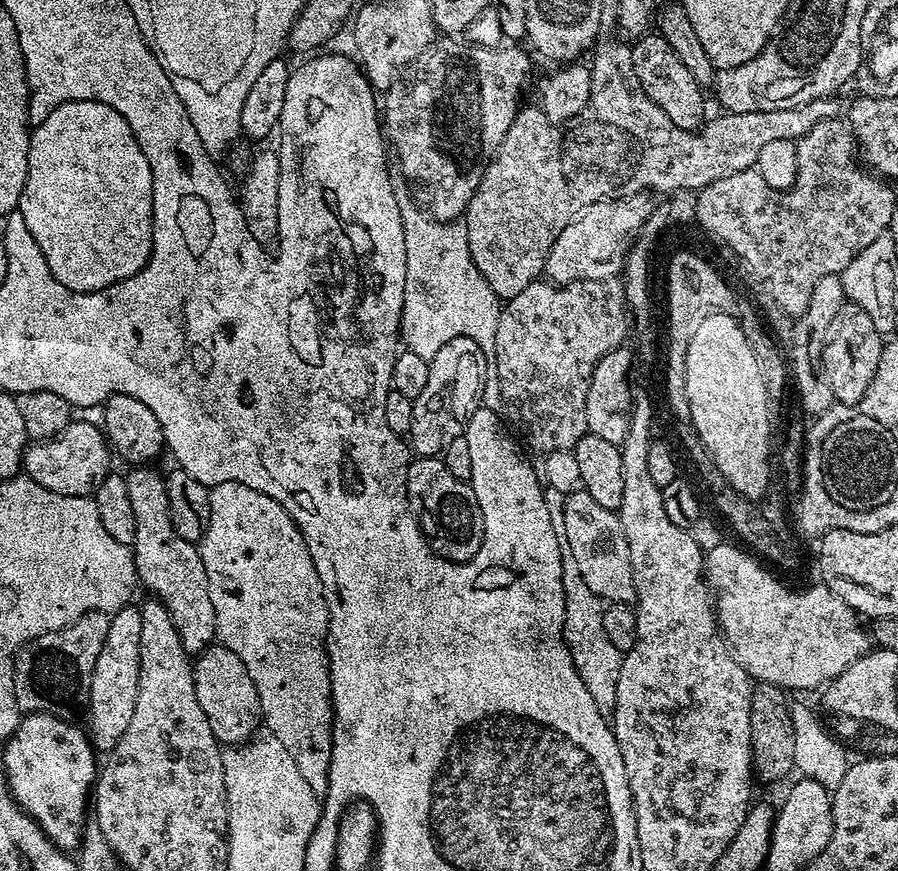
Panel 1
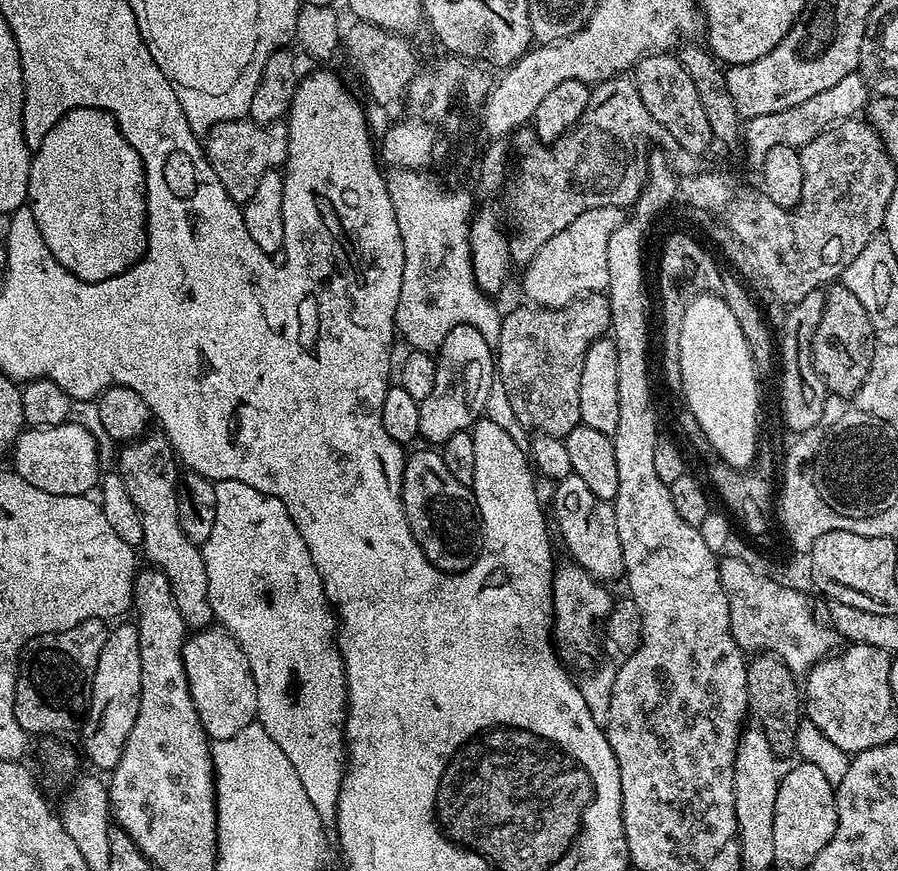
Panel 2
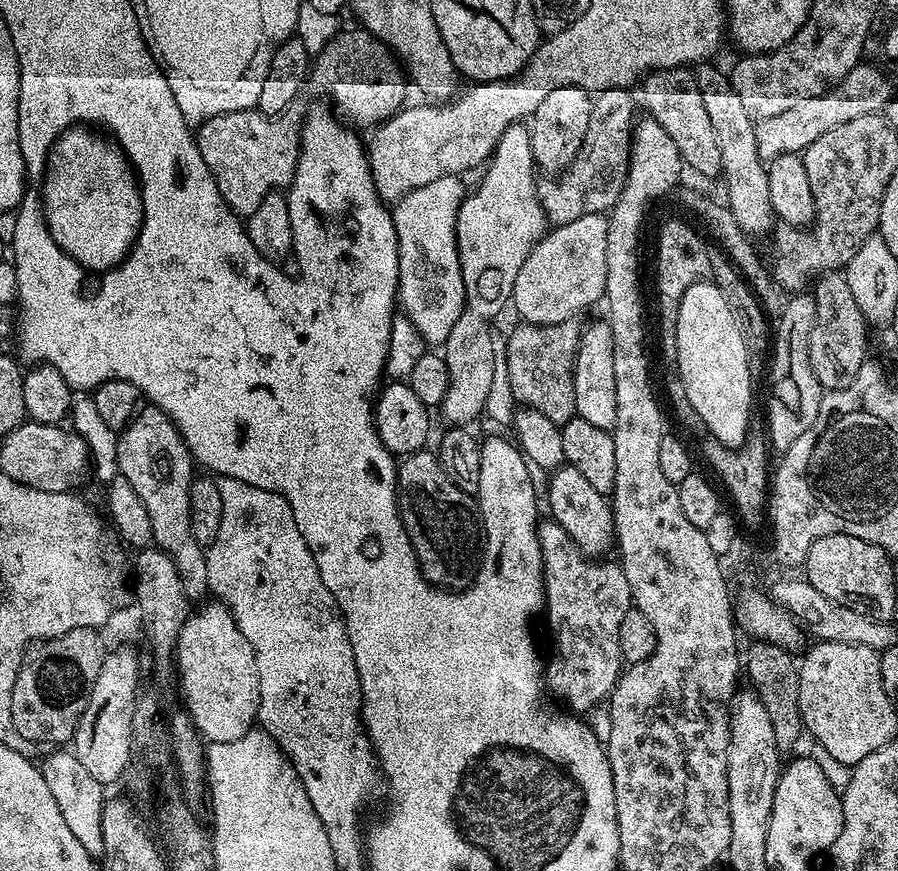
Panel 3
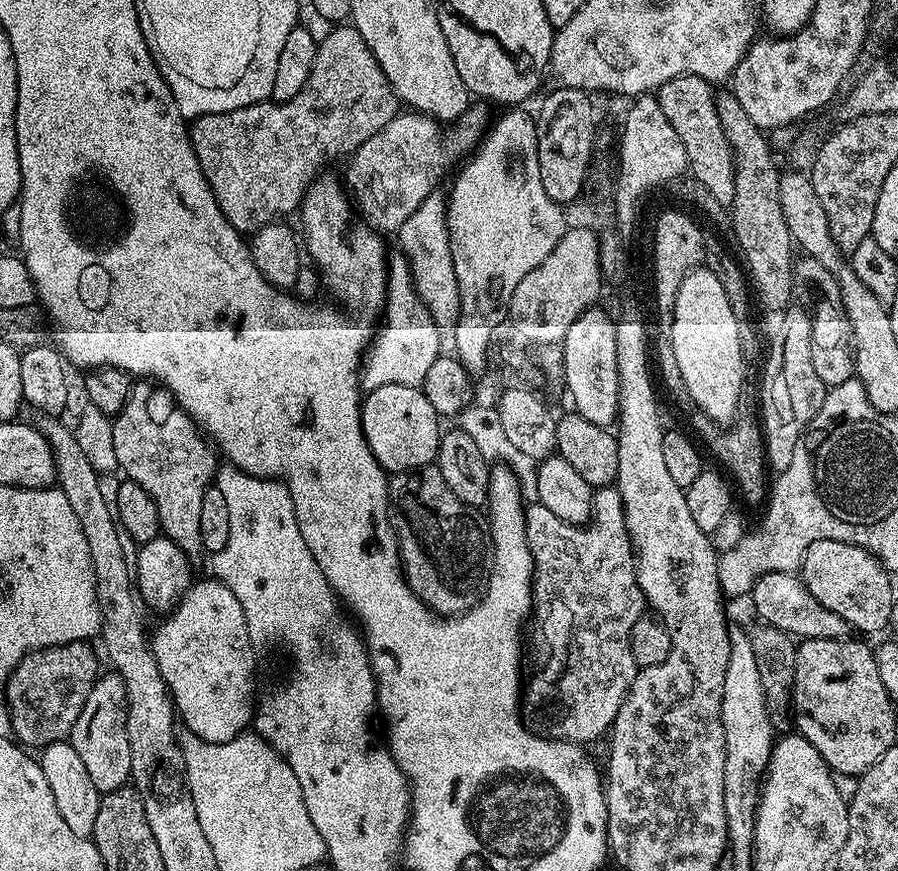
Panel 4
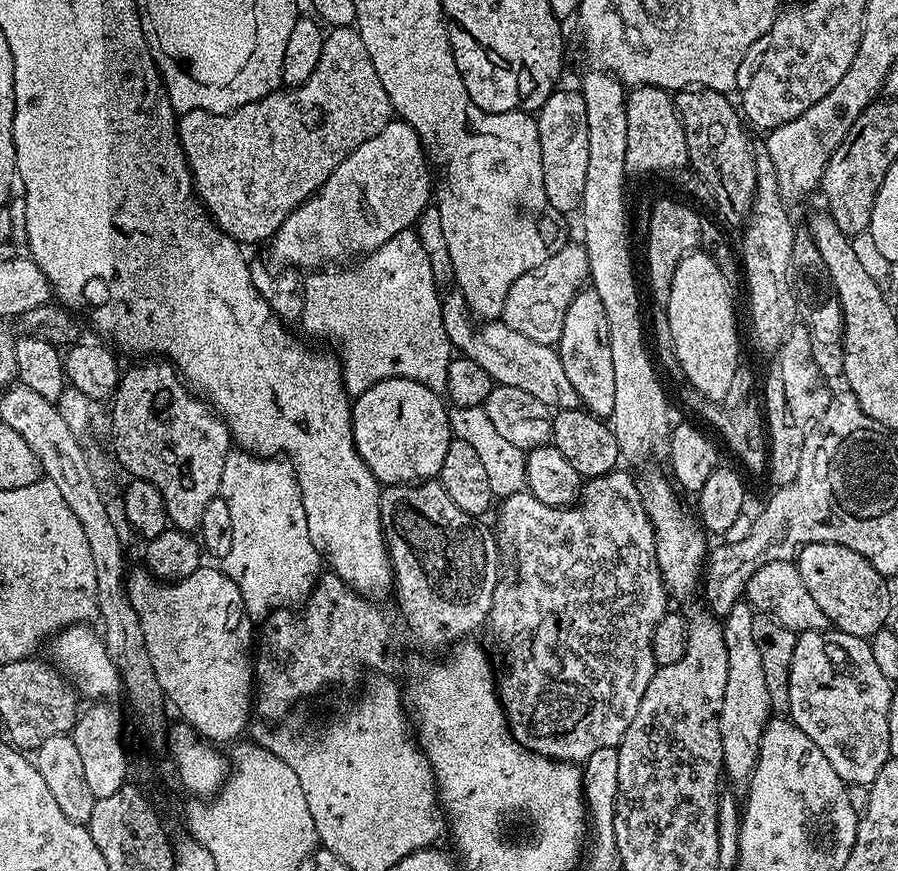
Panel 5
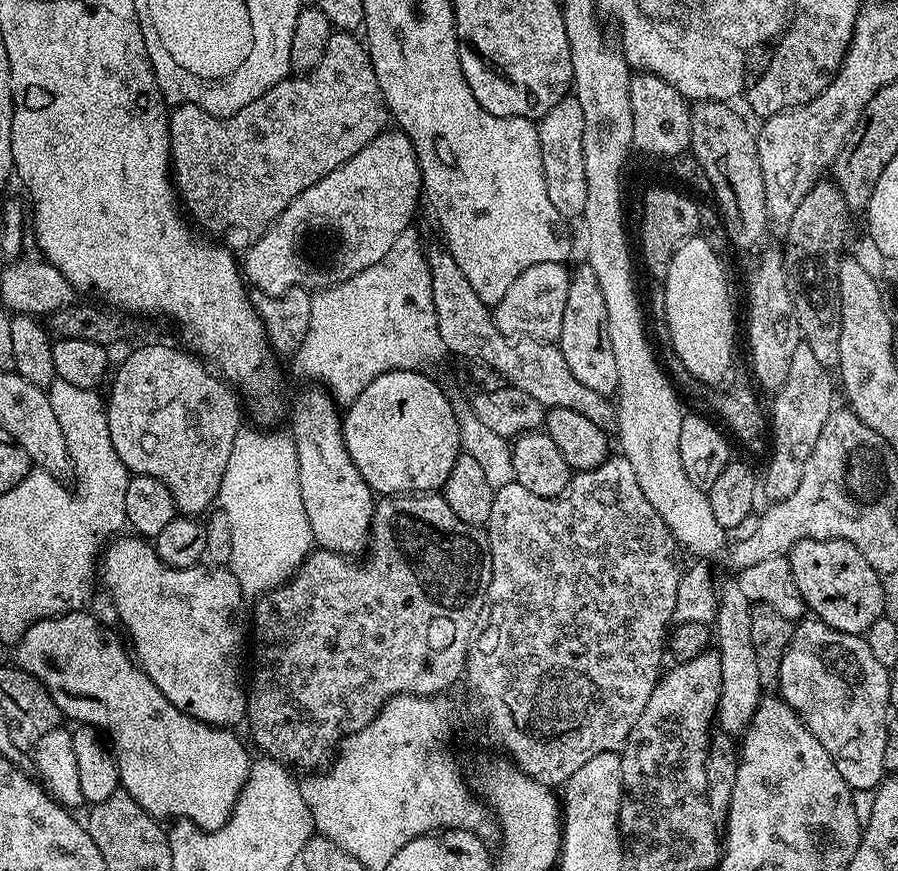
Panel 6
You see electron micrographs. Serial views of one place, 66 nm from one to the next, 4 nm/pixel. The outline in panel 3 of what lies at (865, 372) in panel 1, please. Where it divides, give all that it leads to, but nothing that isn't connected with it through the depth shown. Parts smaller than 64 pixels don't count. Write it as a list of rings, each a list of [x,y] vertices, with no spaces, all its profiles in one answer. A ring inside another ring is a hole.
[[[839,271],[824,273],[815,281],[814,295],[816,297],[816,321],[814,330],[810,330],[810,366],[814,370],[814,378],[818,378],[821,389],[845,388],[850,386],[850,382],[854,382],[858,370],[869,359],[868,328],[870,329],[870,324],[864,319],[858,302],[854,302],[854,294],[848,285],[847,275]]]

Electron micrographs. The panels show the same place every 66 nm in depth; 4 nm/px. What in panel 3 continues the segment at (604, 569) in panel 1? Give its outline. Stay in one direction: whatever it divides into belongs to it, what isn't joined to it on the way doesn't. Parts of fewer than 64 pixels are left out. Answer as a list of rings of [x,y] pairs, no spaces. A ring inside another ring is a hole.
[[[561,466],[549,475],[546,501],[551,519],[576,543],[584,555],[589,558],[600,558],[604,552],[613,551],[616,525],[612,523],[612,506],[609,497],[598,494],[590,481],[579,470]]]

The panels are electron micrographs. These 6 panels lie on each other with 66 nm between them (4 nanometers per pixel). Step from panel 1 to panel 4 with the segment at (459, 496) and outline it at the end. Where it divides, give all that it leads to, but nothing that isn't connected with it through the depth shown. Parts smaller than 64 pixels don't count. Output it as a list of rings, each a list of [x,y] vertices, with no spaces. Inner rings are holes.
[[[435,466],[426,468],[417,468],[415,472],[397,472],[390,480],[390,508],[392,527],[396,530],[396,541],[400,547],[400,564],[404,567],[404,577],[408,579],[408,584],[412,588],[412,592],[420,599],[426,607],[432,609],[433,612],[442,616],[458,616],[467,608],[473,608],[476,601],[480,599],[484,586],[488,582],[488,570],[492,563],[492,542],[490,532],[487,527],[480,525],[480,520],[475,511],[468,507],[466,502],[462,502],[462,498],[458,498],[458,494],[454,494],[454,490],[450,490],[450,486],[446,486],[446,478],[442,478],[440,469]]]

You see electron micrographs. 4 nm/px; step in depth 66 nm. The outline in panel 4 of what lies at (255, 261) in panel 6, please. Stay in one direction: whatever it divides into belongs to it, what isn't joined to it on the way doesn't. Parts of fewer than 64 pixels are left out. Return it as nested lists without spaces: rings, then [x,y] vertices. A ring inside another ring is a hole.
[[[469,107],[468,111],[461,114],[459,120],[451,125],[449,132],[443,132],[441,125],[433,120],[431,116],[424,115],[423,112],[415,110],[401,111],[374,138],[366,138],[362,146],[352,153],[348,164],[348,180],[346,179],[346,188],[350,193],[351,199],[358,205],[358,212],[367,223],[381,233],[395,233],[422,206],[422,202],[427,196],[433,195],[440,184],[440,179],[453,171],[452,163],[461,156],[467,157],[480,143],[486,129],[489,127],[488,112],[484,108]]]

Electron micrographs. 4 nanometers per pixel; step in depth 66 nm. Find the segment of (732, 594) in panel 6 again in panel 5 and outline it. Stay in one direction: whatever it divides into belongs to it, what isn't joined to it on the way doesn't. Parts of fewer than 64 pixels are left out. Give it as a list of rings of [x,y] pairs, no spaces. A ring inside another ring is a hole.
[[[741,602],[722,618],[724,637],[726,638],[726,659],[729,670],[726,674],[726,694],[722,694],[722,710],[718,718],[718,730],[722,734],[722,758],[724,759],[723,775],[733,784],[733,789],[747,789],[748,780],[758,760],[758,750],[762,742],[764,728],[768,725],[774,709],[770,702],[770,694],[766,690],[766,678],[762,671],[762,654],[758,654],[758,646],[754,642],[754,633],[750,631],[754,623],[754,609],[751,604]]]

